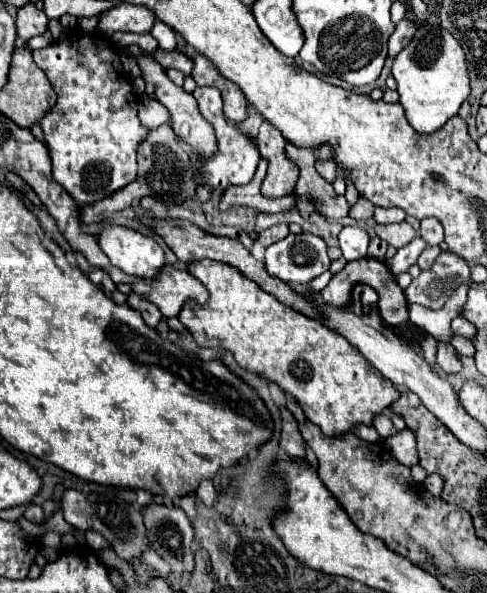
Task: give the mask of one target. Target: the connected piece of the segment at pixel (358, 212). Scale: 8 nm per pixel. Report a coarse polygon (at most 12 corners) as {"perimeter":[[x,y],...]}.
{"perimeter":[[360,197],[350,217],[355,220],[370,219],[374,215],[374,205]]}

